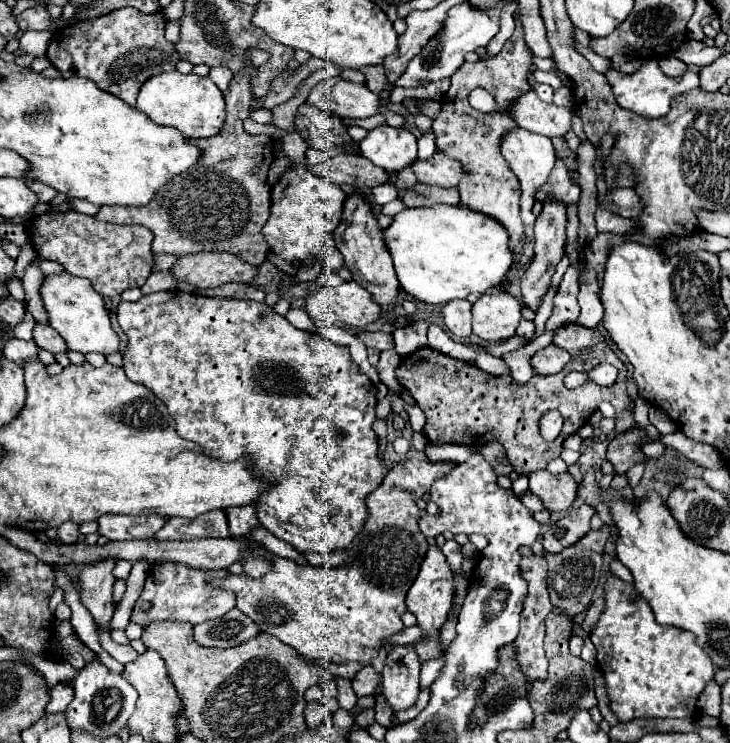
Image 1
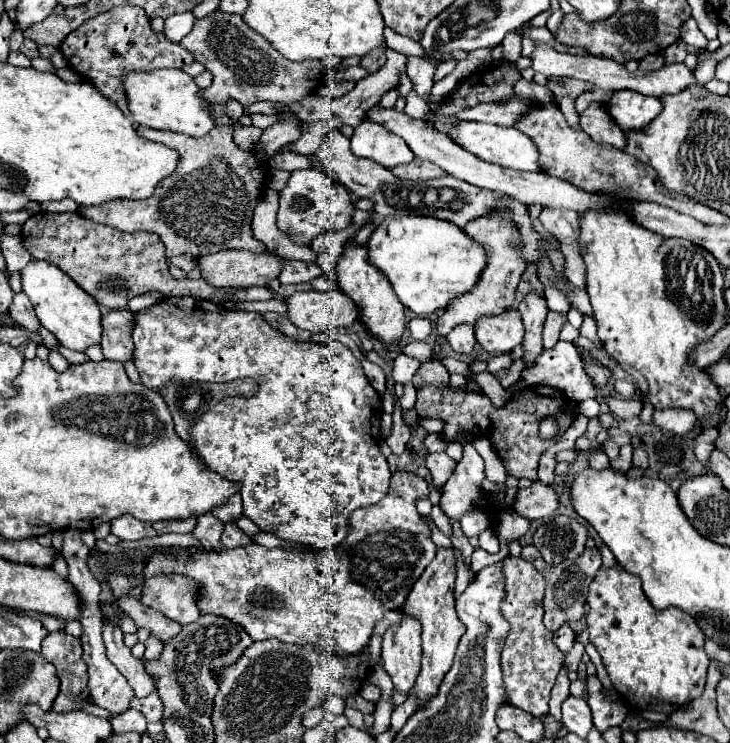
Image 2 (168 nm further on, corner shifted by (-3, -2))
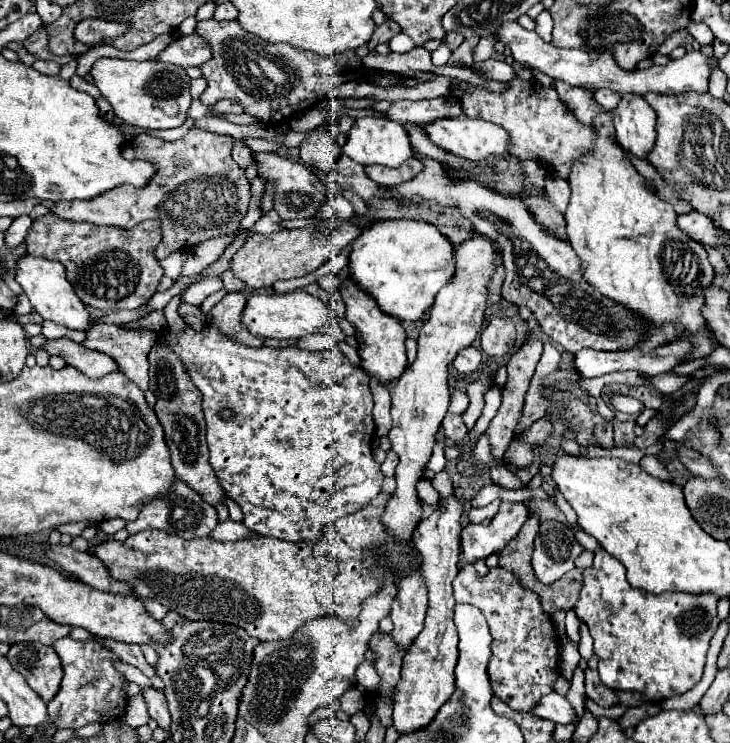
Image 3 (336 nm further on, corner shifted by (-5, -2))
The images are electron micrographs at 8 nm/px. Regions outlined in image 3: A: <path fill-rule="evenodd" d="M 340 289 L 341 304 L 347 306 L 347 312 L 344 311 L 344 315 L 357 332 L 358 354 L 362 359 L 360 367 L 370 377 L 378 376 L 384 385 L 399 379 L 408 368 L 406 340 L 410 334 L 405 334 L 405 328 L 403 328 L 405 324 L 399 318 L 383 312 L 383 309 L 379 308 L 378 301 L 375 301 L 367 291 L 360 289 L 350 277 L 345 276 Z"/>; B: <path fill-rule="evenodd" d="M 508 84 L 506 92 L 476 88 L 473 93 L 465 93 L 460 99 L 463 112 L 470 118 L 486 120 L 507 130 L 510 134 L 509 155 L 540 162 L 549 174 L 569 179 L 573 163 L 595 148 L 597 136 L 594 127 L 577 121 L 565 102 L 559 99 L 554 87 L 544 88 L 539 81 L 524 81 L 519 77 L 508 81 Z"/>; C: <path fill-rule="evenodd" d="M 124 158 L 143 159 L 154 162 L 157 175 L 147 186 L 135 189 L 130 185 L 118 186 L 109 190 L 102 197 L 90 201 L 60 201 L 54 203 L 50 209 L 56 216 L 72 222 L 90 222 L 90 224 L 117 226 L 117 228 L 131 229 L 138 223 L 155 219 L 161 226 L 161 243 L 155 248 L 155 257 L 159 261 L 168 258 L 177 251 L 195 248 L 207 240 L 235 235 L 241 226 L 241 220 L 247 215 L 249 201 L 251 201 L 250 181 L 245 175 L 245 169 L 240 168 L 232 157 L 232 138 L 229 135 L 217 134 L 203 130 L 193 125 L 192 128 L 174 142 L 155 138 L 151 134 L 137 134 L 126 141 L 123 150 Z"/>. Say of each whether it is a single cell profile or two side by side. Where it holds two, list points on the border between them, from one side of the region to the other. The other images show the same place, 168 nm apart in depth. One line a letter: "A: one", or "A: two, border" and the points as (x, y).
A: one
B: one
C: one

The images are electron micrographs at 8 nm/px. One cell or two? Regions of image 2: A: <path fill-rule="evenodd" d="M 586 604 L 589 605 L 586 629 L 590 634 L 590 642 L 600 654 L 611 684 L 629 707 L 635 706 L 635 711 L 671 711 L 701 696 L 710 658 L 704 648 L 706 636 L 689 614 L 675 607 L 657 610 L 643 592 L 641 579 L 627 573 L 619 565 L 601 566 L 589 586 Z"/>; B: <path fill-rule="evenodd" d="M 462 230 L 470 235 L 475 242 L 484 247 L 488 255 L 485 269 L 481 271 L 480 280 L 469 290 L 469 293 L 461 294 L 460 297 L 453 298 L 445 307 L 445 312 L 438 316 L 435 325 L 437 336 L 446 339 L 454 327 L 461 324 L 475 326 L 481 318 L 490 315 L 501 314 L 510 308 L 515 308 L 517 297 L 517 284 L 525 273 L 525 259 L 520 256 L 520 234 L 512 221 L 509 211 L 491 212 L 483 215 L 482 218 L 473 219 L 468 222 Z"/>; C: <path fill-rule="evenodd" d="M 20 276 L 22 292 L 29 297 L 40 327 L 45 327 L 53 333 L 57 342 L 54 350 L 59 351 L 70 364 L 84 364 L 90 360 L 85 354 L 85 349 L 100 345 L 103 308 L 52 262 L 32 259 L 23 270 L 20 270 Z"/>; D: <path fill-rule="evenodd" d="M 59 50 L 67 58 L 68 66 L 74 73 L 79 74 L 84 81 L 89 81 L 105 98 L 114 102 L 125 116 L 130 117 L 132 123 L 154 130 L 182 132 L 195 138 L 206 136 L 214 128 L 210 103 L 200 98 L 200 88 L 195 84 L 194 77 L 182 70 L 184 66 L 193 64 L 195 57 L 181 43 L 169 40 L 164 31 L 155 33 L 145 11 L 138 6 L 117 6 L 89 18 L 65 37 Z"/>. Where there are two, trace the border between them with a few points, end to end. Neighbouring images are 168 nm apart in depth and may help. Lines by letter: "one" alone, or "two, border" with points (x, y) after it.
A: one
B: one
C: two, border (57, 343), (60, 342), (66, 347), (84, 352)
D: two, border (181, 69), (160, 66), (148, 71), (129, 71), (122, 78), (121, 87), (130, 116)

